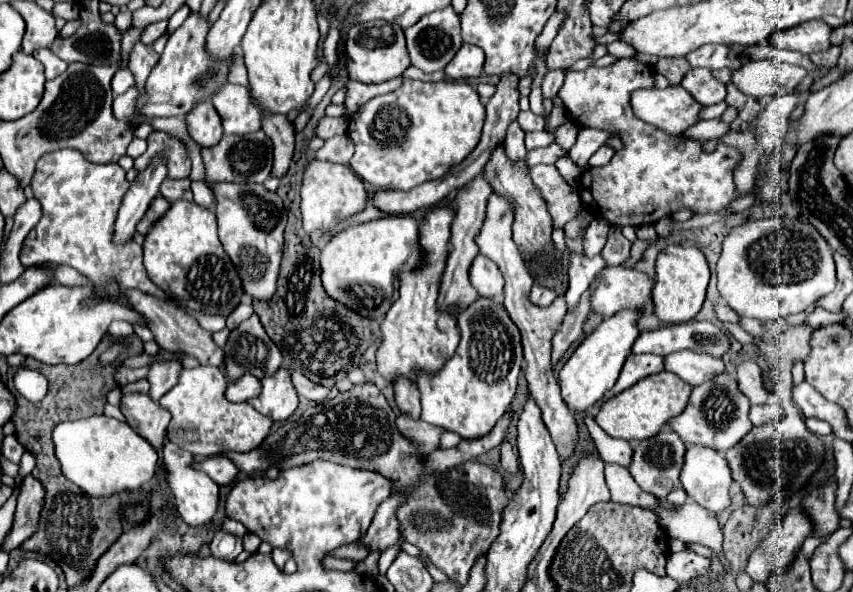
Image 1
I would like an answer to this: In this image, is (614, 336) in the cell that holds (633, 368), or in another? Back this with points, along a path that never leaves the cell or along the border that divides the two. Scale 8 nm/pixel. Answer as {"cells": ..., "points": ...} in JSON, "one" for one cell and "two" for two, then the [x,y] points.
{"cells":"two","points":[[602,401],[605,394],[609,393],[617,383],[623,364],[627,356],[632,353]]}

